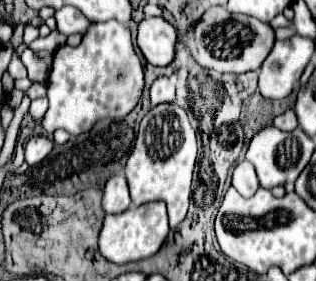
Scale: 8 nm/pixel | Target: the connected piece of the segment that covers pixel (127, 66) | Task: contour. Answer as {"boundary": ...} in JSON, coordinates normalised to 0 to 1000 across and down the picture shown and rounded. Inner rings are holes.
{"boundary":[[[373,75],[285,82],[247,167],[203,160],[171,189],[171,231],[152,274],[158,381],[133,452],[152,473],[177,459],[203,459],[222,480],[272,473],[316,423],[392,423],[443,359],[449,324],[456,246],[411,103]]]}

